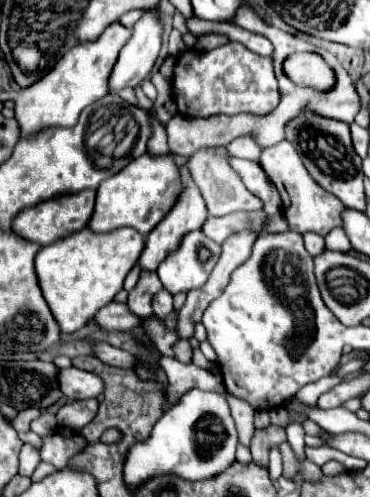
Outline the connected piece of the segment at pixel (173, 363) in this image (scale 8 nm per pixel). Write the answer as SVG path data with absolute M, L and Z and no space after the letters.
M158 357L160 367L166 371L170 387L166 387L168 403L176 403L186 391L192 387L204 389L204 391L224 391L224 383L220 375L212 375L206 369L196 367L194 363L180 363L174 357Z

